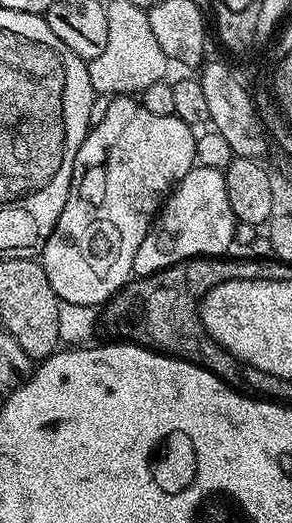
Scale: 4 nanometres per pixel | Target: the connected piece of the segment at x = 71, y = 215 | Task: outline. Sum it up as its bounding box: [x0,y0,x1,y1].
[40,94,198,307]

